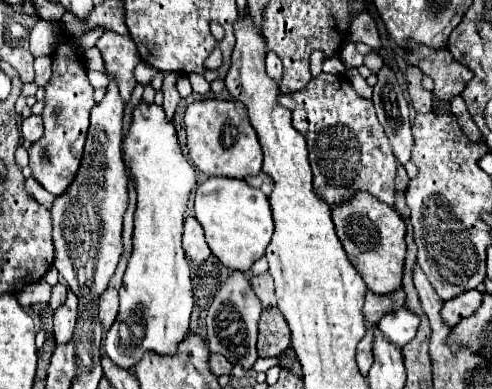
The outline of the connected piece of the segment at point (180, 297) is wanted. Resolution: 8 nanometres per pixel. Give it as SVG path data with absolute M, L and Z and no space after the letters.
M140 100L134 106L130 128L124 136L122 150L124 150L126 178L136 190L136 214L134 214L134 234L132 234L134 250L128 258L128 266L124 272L124 284L120 288L120 310L118 310L116 322L112 324L112 328L106 334L104 350L118 366L132 370L134 364L148 350L154 350L158 354L174 354L178 342L188 332L194 298L192 298L190 266L186 262L180 240L182 240L188 200L190 200L192 190L196 188L196 168L184 156L174 122L166 118L164 106L158 106L154 102L148 104L148 102Z

